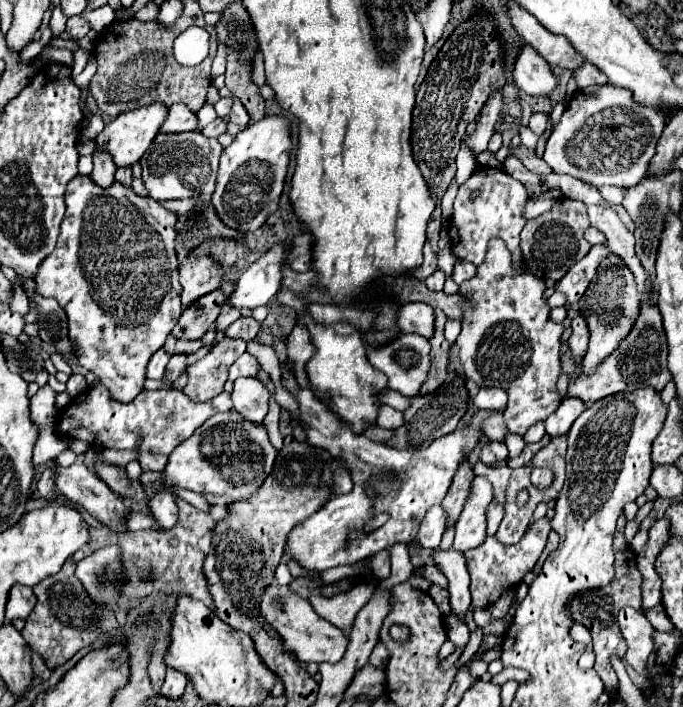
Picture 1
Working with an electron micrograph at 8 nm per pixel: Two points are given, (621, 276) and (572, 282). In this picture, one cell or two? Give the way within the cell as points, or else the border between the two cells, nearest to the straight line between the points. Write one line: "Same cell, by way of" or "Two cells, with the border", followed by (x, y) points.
Two cells, with the border (576, 306), (583, 293), (588, 289), (589, 283), (593, 280), (597, 267), (603, 259), (610, 255), (610, 252)

